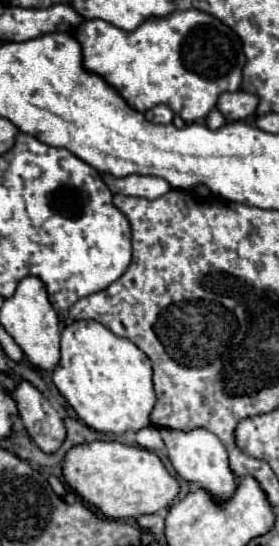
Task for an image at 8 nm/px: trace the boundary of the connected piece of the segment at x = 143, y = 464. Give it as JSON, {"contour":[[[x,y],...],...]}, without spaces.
{"contour":[[[87,442],[73,446],[61,464],[63,478],[79,498],[95,506],[105,518],[125,520],[169,508],[179,492],[177,480],[167,472],[155,452],[121,442]]]}

